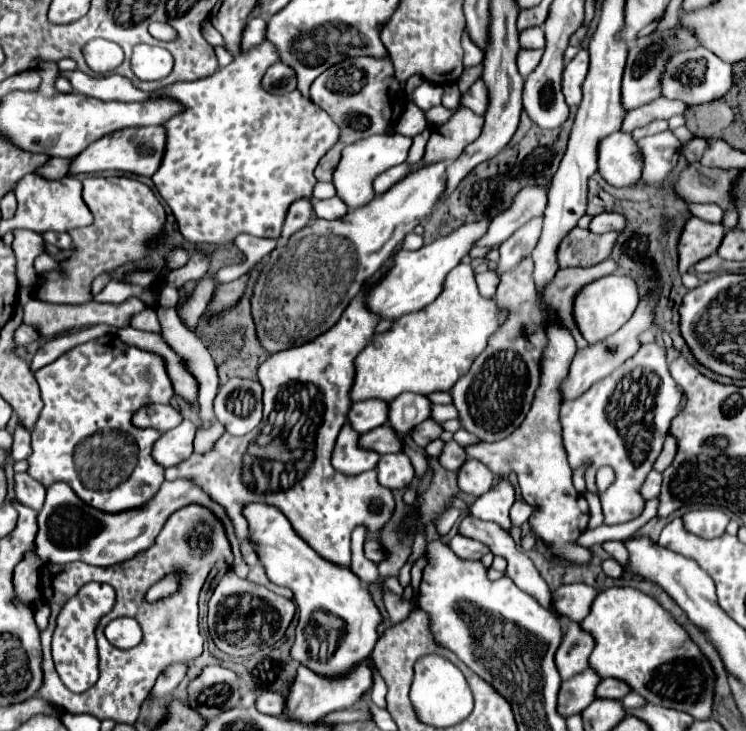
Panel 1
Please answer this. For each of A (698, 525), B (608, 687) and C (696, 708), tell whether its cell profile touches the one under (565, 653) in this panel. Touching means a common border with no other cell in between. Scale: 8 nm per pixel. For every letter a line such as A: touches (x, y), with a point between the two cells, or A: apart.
A: apart
B: apart
C: touches (594, 641)

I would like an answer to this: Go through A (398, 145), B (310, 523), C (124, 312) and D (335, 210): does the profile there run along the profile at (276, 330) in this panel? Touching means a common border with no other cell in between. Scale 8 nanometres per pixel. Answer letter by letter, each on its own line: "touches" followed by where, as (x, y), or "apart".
A: touches (362, 206)
B: touches (338, 319)
C: apart
D: touches (332, 219)

